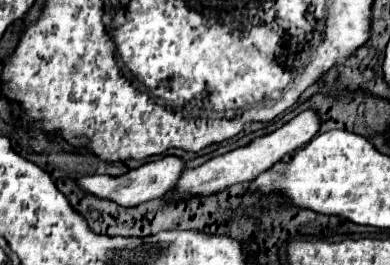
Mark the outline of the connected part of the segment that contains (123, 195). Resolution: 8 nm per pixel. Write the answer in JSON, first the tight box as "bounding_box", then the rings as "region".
{"bounding_box":[76,157,184,207],"region":[[[162,157],[158,161],[144,163],[142,167],[132,169],[122,177],[90,175],[90,177],[76,179],[76,185],[84,193],[90,193],[90,195],[94,195],[98,199],[108,199],[108,201],[112,201],[112,203],[116,203],[120,207],[136,207],[140,203],[146,203],[146,201],[152,201],[152,199],[158,199],[158,197],[166,195],[168,189],[180,179],[182,171],[184,171],[184,161],[182,159],[178,159],[178,157]]]}

